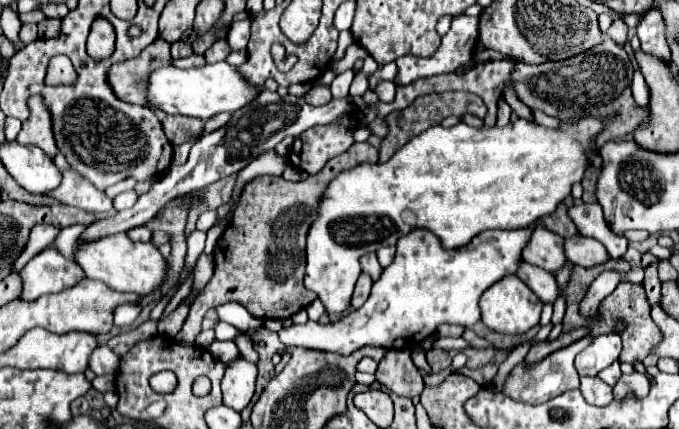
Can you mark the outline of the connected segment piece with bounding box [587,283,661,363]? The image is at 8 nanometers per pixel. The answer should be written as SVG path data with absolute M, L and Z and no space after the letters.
M623 283L619 285L611 295L607 295L601 305L599 305L599 321L595 321L595 325L587 325L591 329L591 335L597 337L601 333L611 333L613 327L615 327L615 321L617 319L623 319L627 323L627 329L621 333L621 339L623 339L623 351L621 351L621 361L643 361L651 349L655 349L661 341L661 331L659 327L653 323L651 315L649 315L649 301L647 301L647 295L645 295L645 289L643 285L635 285L635 283Z

